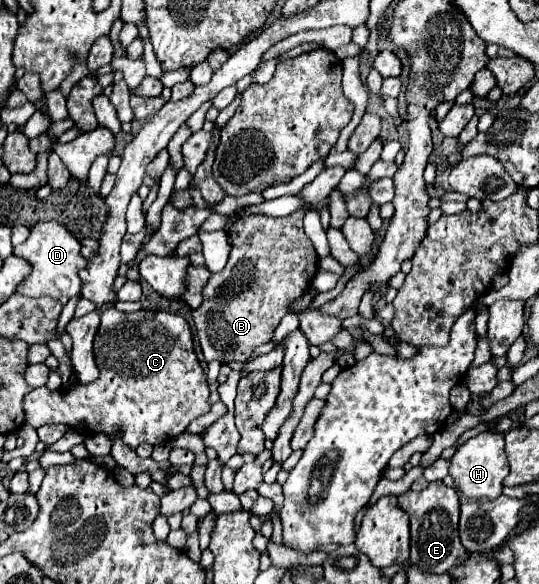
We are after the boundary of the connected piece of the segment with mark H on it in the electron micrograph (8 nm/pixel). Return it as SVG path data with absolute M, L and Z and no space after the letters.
M486 431L486 433L480 433L476 437L468 439L464 445L460 445L456 449L456 453L450 461L450 475L462 497L468 497L472 501L498 499L504 489L502 481L508 475L508 461L504 455L504 437L500 433Z

